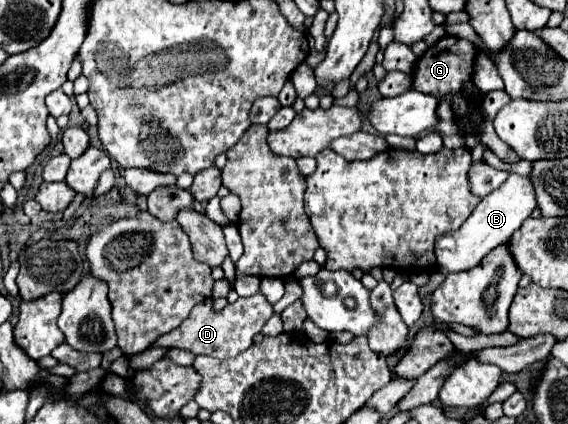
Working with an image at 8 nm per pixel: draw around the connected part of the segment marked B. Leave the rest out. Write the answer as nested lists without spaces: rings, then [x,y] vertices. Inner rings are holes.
[[[511,173],[509,179],[503,185],[499,185],[495,191],[491,191],[475,207],[471,217],[457,231],[445,233],[437,239],[435,255],[437,255],[439,271],[443,275],[449,275],[449,273],[467,271],[467,269],[479,265],[481,259],[491,249],[495,249],[497,245],[509,241],[509,237],[521,227],[521,223],[533,213],[535,207],[537,207],[537,201],[535,201],[535,191],[533,191],[533,185],[531,185],[531,177]]]

